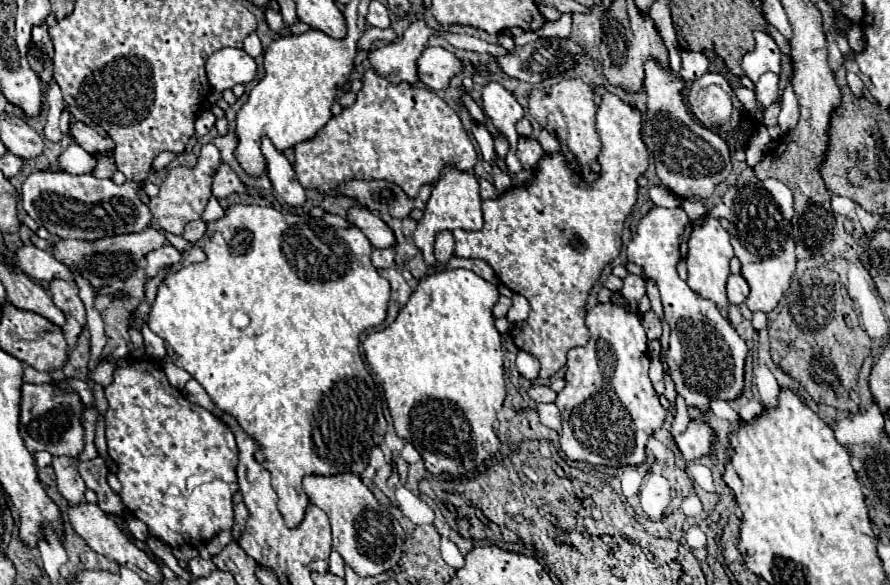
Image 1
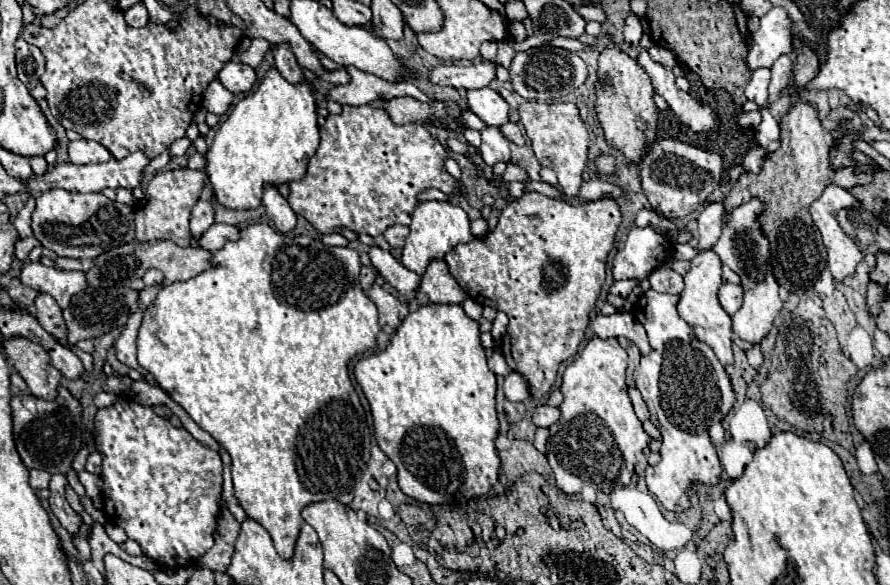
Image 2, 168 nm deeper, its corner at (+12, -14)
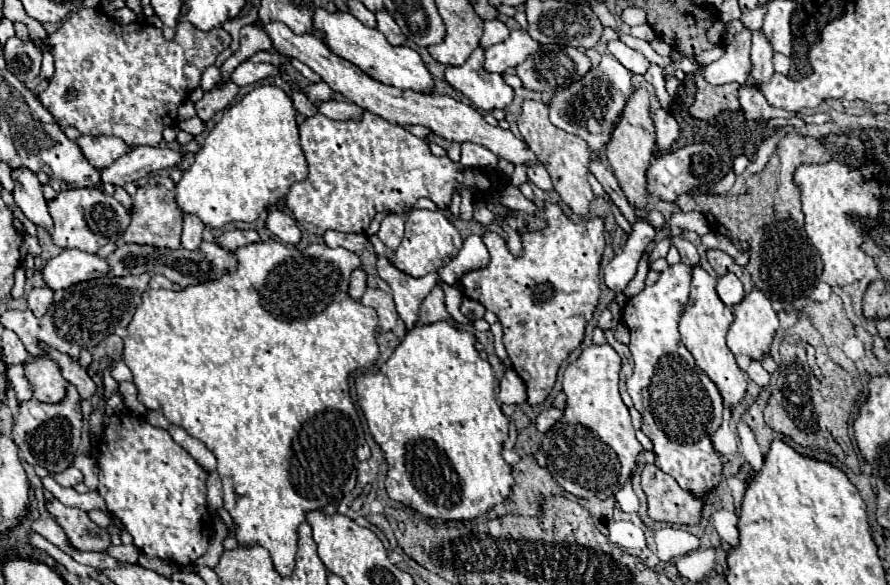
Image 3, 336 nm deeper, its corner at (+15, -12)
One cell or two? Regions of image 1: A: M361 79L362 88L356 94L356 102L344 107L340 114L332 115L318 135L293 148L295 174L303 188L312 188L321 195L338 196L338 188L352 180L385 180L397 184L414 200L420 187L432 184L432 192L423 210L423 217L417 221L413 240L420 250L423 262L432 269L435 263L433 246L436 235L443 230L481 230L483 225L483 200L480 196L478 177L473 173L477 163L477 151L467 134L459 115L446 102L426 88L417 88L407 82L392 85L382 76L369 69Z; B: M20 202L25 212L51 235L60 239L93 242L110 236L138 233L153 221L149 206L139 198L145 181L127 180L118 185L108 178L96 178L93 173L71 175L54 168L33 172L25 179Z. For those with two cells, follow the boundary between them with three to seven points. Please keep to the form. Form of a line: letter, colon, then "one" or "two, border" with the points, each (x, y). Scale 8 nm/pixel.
A: two, border (472, 173), (448, 165), (433, 185)
B: one

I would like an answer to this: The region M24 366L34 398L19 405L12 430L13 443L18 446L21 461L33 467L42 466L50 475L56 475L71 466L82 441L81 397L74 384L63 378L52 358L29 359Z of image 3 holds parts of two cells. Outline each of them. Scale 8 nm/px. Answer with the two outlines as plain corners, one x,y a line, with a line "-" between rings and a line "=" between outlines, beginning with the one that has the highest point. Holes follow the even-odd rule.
52,358
29,359
25,366
25,376
31,383
33,397
39,402
57,404
62,402
67,392
67,380
=
68,383
66,396
62,402
48,404
39,402
36,398
20,403
18,415
14,420
12,439
18,446
21,461
29,463
31,466
42,466
46,468
50,475
63,472
71,466
82,441
82,425
84,424
81,412
81,397
74,384

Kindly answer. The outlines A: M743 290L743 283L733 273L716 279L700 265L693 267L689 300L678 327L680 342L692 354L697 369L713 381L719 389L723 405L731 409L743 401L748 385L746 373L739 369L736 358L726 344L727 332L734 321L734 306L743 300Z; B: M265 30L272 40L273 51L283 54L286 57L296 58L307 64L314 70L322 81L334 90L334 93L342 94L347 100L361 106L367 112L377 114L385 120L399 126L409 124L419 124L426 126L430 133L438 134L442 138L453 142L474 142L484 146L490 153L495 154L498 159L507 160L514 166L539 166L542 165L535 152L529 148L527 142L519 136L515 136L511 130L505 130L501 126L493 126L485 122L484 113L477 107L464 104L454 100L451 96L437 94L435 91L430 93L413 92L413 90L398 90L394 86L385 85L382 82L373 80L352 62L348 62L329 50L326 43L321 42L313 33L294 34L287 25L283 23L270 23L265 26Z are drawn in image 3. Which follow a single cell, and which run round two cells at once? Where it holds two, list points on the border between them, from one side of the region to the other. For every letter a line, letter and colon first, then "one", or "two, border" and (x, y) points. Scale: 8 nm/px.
A: two, border (717, 279), (715, 284), (716, 294), (724, 303), (733, 307)
B: one

